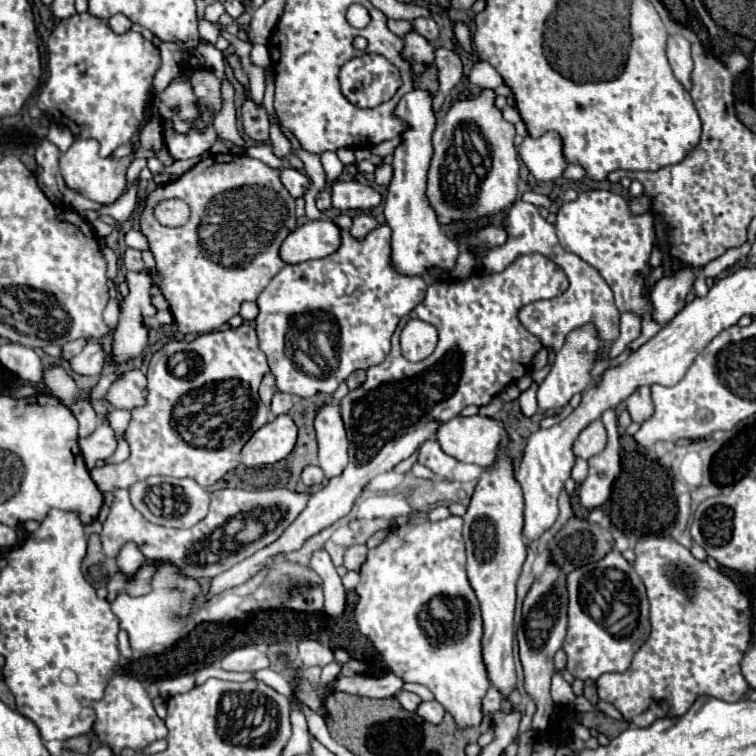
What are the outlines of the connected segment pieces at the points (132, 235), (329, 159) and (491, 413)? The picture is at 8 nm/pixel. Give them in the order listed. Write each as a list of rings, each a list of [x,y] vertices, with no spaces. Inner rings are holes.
[[[131,229],[129,233],[125,233],[125,243],[127,243],[127,247],[139,249],[139,251],[145,251],[145,249],[149,249],[149,243],[147,243],[145,235],[143,235],[141,231],[135,231],[135,229]]]
[[[325,151],[325,153],[321,153],[321,163],[323,163],[323,169],[325,169],[327,181],[337,179],[339,173],[343,171],[343,163],[339,161],[339,157],[337,157],[335,151]]]
[[[495,396],[488,405],[479,408],[478,414],[481,416],[495,418],[501,408],[502,400],[499,396]]]

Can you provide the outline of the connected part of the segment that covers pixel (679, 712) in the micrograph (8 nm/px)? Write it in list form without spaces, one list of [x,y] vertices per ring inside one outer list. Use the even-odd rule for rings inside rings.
[[[639,537],[635,555],[637,559],[633,567],[647,587],[651,635],[635,653],[633,663],[625,673],[607,673],[597,679],[599,699],[617,707],[623,717],[637,727],[649,727],[655,719],[665,716],[675,718],[685,715],[699,695],[711,695],[723,701],[739,701],[749,689],[741,673],[743,651],[747,651],[751,641],[753,613],[749,599],[729,577],[725,577],[721,571],[711,569],[705,561],[697,561],[689,549],[685,549],[671,537]]]

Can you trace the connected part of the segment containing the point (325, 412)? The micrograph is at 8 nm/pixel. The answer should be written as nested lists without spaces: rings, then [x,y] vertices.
[[[323,403],[315,413],[315,433],[319,443],[319,467],[331,479],[347,465],[347,433],[339,405]]]

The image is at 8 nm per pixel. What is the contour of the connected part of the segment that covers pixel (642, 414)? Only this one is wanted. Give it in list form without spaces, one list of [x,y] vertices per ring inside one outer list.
[[[639,387],[627,401],[625,401],[625,407],[627,411],[631,413],[631,419],[635,423],[645,423],[649,417],[651,417],[651,411],[653,409],[653,403],[651,403],[651,391],[649,387]]]

